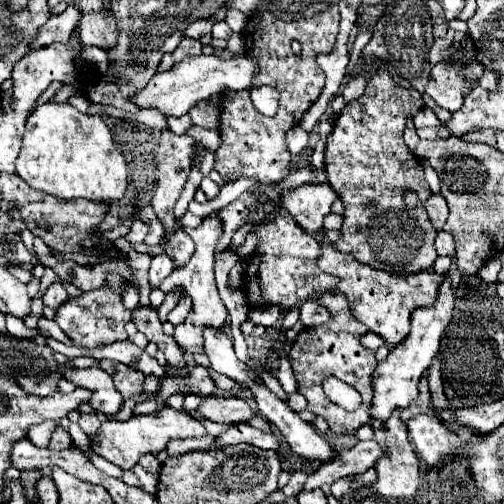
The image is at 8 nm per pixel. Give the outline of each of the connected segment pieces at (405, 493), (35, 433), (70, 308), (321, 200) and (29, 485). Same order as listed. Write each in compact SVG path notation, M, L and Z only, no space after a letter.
M401 409L393 411L393 415L387 419L383 431L375 431L375 441L387 451L385 457L381 457L375 463L377 469L377 493L385 497L399 497L399 499L409 499L419 491L419 457L413 453L413 447L407 439L407 425L401 421Z
M39 423L39 425L33 425L29 429L29 441L37 447L47 447L49 445L49 439L51 439L51 433L57 425L55 423Z
M103 285L95 291L83 293L81 297L67 299L67 303L63 303L57 309L57 317L55 317L55 323L71 339L71 345L85 347L85 349L97 349L97 347L105 347L109 343L127 339L125 325L129 321L131 321L131 311L123 307L121 295L111 293L111 289L107 285Z
M305 183L295 189L281 191L281 207L285 207L307 233L317 233L323 229L323 219L331 213L335 199L337 193L329 187L329 183Z
M23 471L21 473L21 481L23 481L23 487L25 487L25 491L27 491L27 499L33 499L35 497L35 483L37 483L37 479L39 479L41 475L39 475L39 471Z

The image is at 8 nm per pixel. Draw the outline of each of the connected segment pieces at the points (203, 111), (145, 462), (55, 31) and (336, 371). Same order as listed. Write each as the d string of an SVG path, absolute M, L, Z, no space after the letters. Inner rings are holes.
M201 101L199 105L195 105L193 109L190 109L189 115L195 125L205 127L205 129L213 129L219 133L219 111L215 107L211 107L207 101Z
M143 455L143 457L139 459L139 465L141 465L147 473L153 473L153 475L157 475L157 473L159 473L159 467L161 467L161 463L157 461L155 455Z
M69 3L69 7L59 13L59 15L51 15L49 21L41 27L37 39L31 43L33 49L51 45L51 43L67 43L71 31L77 27L81 19L81 9L75 3Z
M337 291L323 293L319 297L319 303L323 303L329 309L331 319L325 325L303 329L299 333L299 337L293 341L293 347L291 347L291 353L289 353L289 361L291 361L293 373L297 377L299 393L305 395L305 399L307 399L307 409L311 413L315 413L315 415L325 417L327 423L329 423L329 429L333 433L349 433L349 435L355 435L357 429L369 419L369 403L373 399L373 381L371 381L371 375L375 371L377 359L375 359L375 353L373 351L361 347L361 343L359 343L359 337L367 333L367 327L363 323L359 323L351 315L347 299L343 295L333 295L333 293L337 293ZM327 375L333 375L333 377L349 383L357 391L361 391L363 405L357 411L353 411L353 413L347 413L345 409L333 405L325 397L325 393L321 389L321 381Z

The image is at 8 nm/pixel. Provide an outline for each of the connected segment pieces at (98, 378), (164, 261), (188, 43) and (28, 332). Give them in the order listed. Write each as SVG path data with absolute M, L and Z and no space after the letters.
M61 365L61 371L65 373L65 379L73 381L77 387L89 387L93 385L95 393L91 397L91 407L107 417L115 417L121 411L123 395L115 389L113 377L99 367L91 369L67 369Z
M155 255L151 261L151 269L149 269L149 283L157 287L173 269L175 269L173 261L167 255Z
M183 37L183 41L179 43L179 47L173 51L175 63L183 61L185 57L193 57L193 55L201 55L201 43L199 43L199 39L189 39L189 37Z
M5 315L5 321L7 331L15 337L32 338L41 335L37 328L27 328L23 320L16 318L13 315Z

